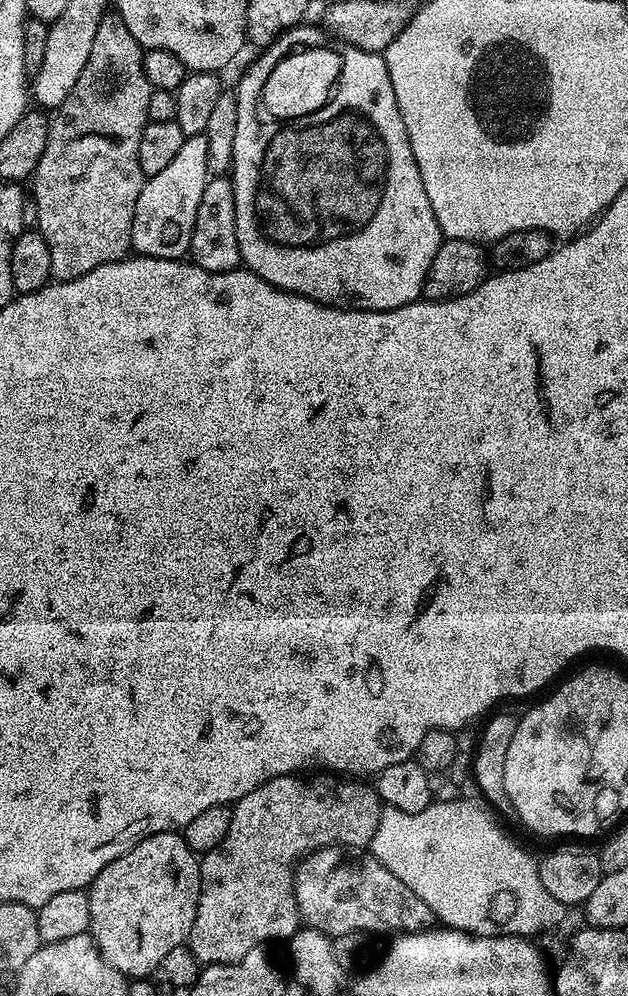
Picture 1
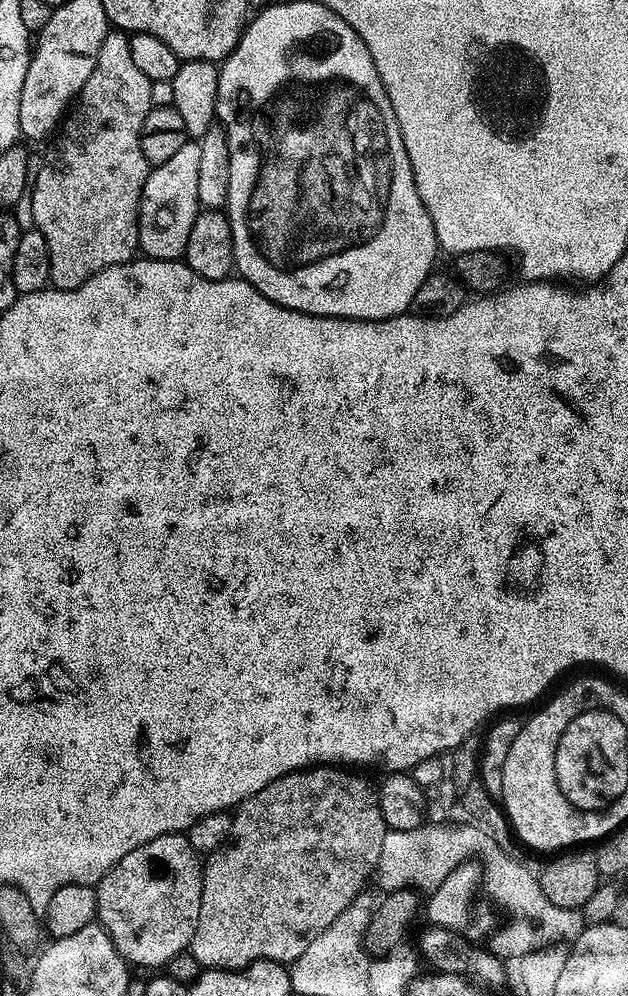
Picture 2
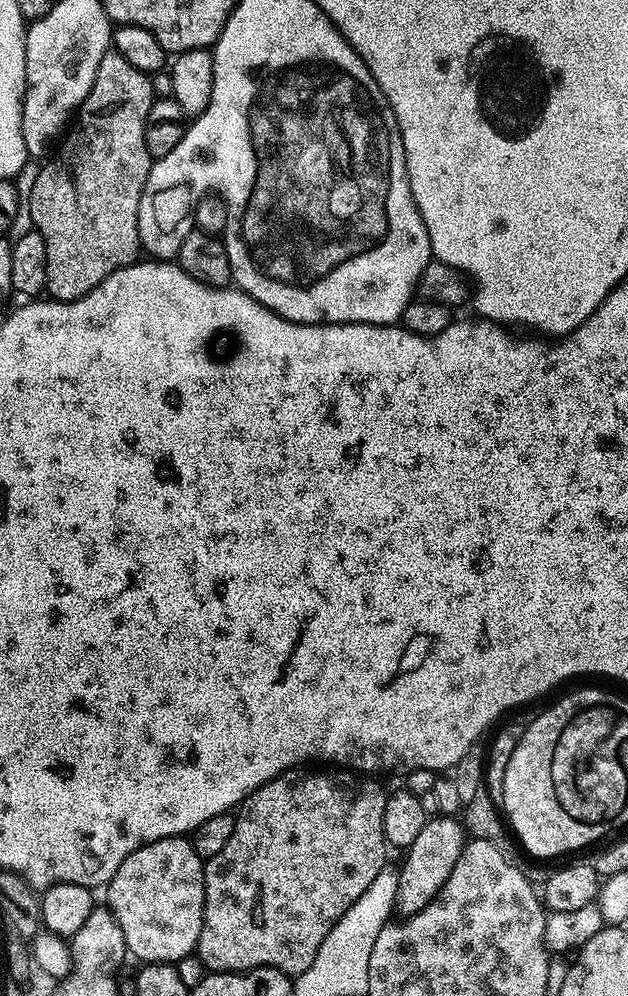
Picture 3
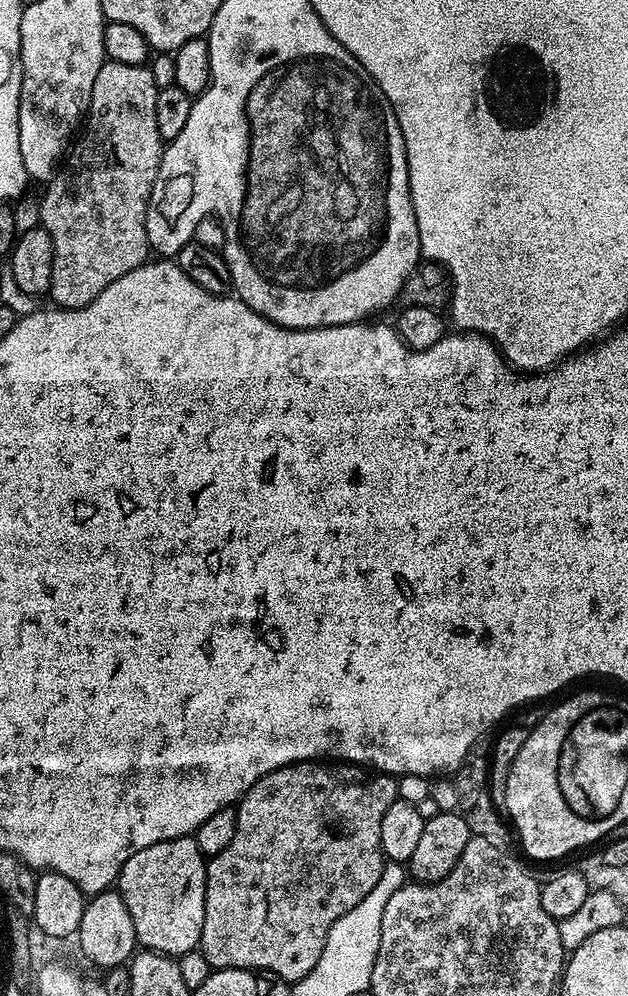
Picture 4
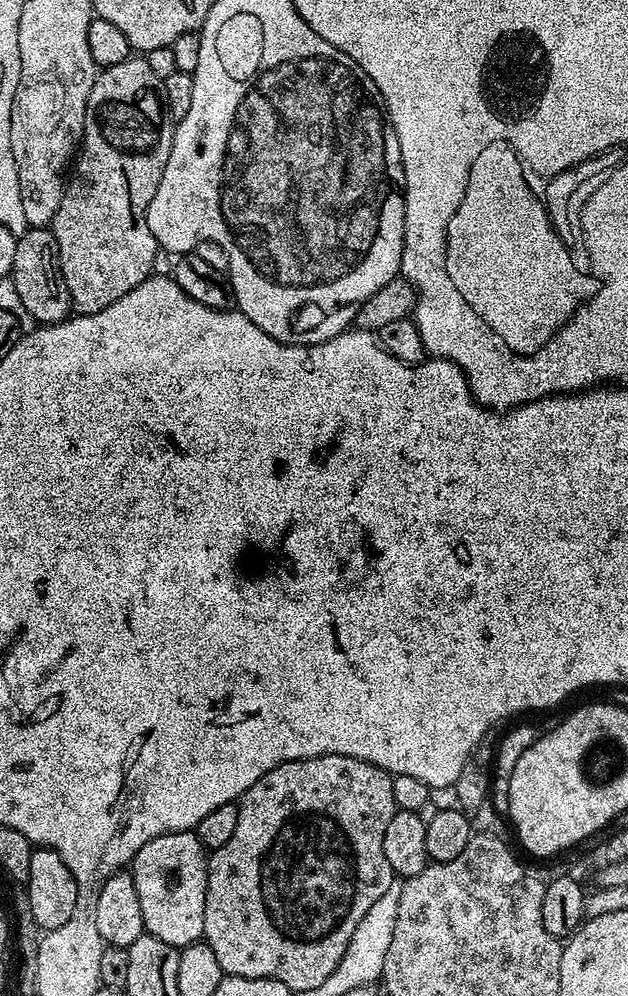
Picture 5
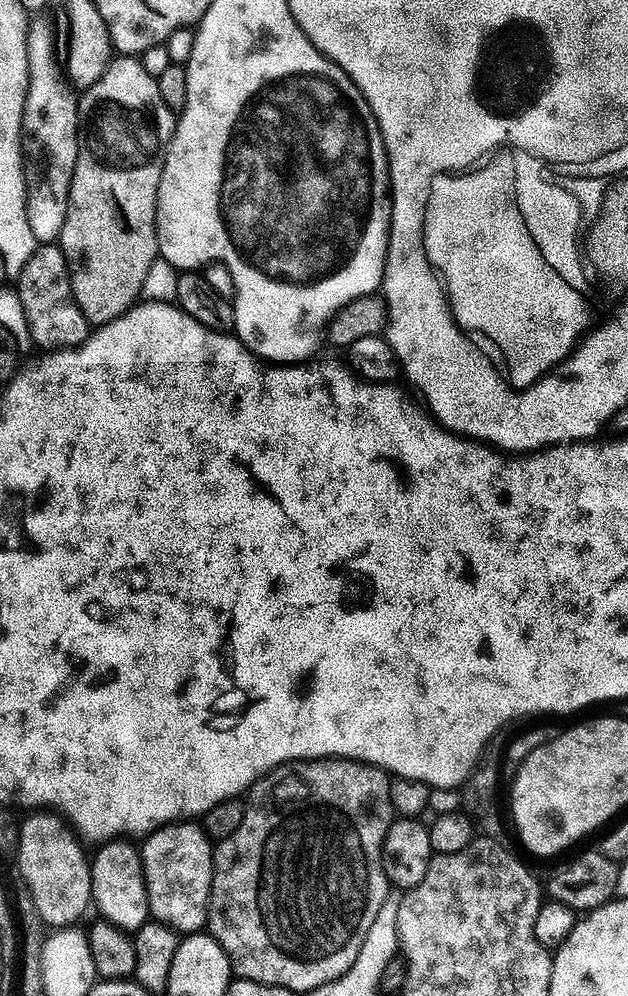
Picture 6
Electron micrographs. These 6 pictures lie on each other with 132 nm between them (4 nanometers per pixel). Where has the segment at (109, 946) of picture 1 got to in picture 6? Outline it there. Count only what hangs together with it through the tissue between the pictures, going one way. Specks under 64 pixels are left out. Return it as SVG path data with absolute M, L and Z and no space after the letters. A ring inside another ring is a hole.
M196 822L164 824L157 832L149 832L139 845L140 861L144 867L144 885L148 895L148 910L151 919L157 924L165 924L178 934L191 934L201 931L208 922L208 899L212 889L213 841Z

